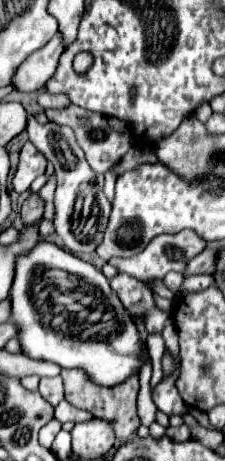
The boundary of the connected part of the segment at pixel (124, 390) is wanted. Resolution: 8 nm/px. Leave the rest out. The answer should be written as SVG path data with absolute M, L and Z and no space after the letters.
M63 368L61 378L65 382L65 400L81 410L97 410L97 416L111 418L115 422L115 434L117 434L119 442L129 440L141 426L141 421L137 416L139 376L129 376L129 380L125 380L125 384L117 384L117 388L101 388L99 384L93 384L93 380L89 380L89 376L85 376L85 372L75 370L75 368L73 370Z

